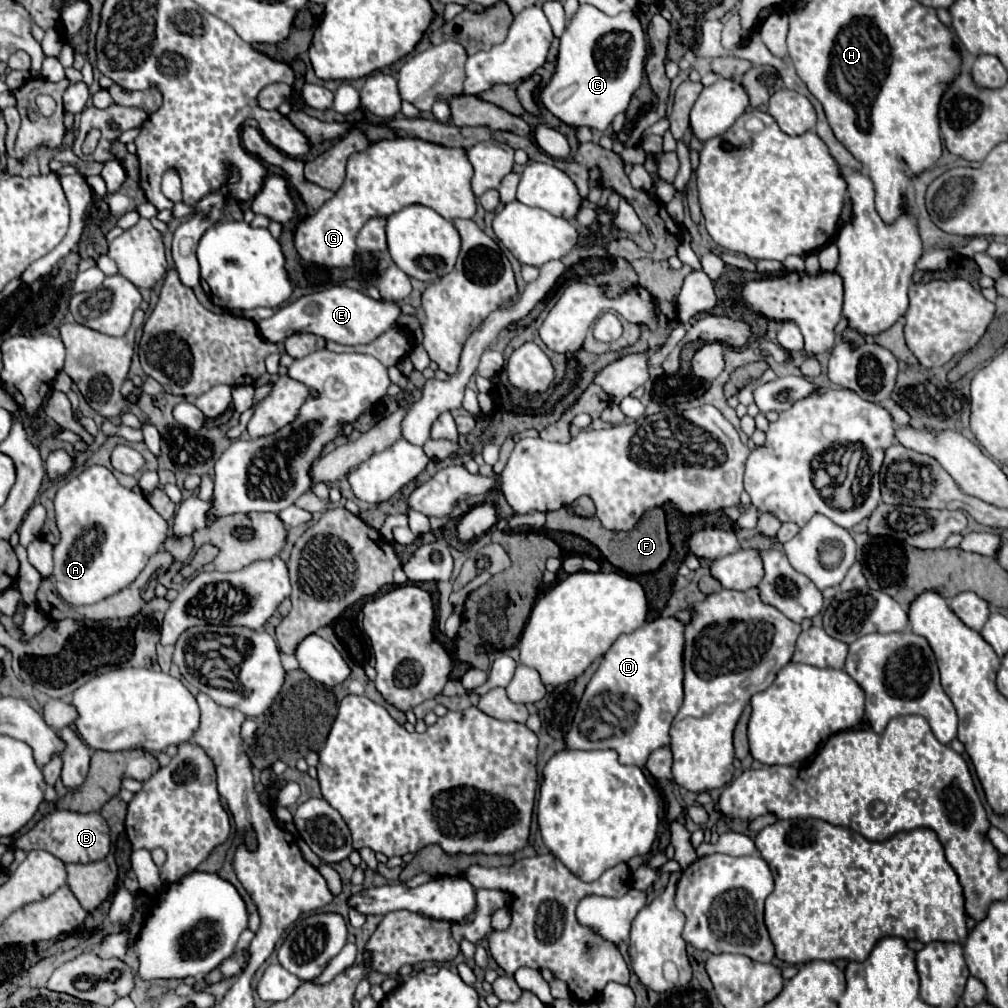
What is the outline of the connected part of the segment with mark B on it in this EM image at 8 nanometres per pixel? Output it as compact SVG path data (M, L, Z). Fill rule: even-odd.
M53 810L45 818L41 818L29 832L17 838L15 842L17 848L21 850L47 850L65 864L77 862L77 864L89 864L103 860L109 850L111 850L111 838L109 838L109 826L105 818L99 812L91 814L79 814L79 812L69 812L69 810Z

